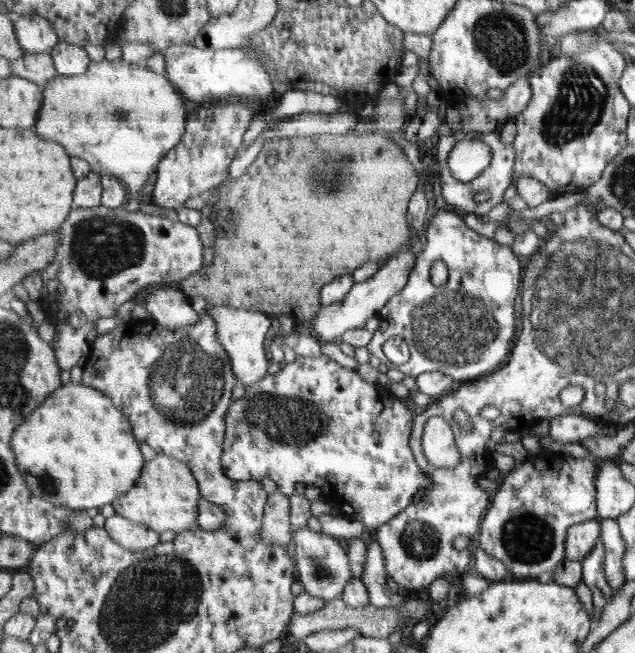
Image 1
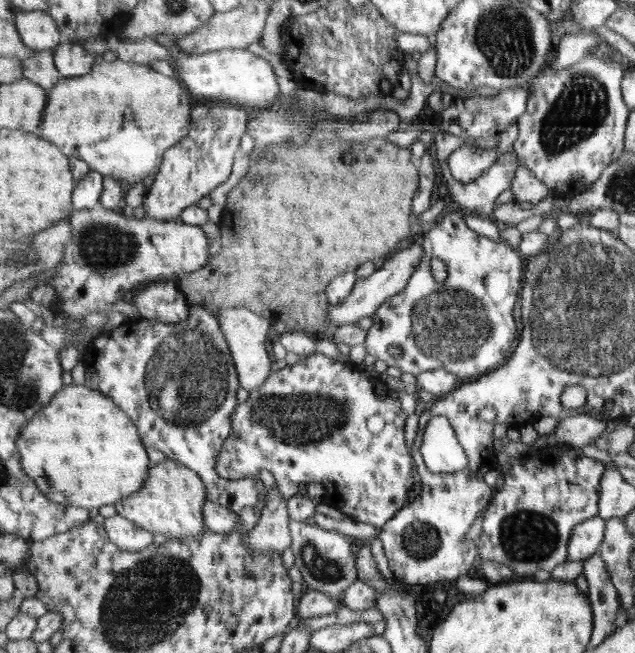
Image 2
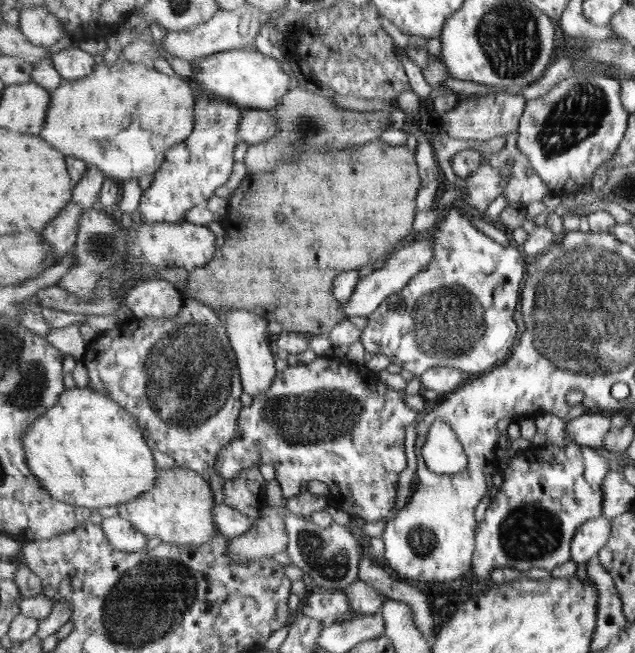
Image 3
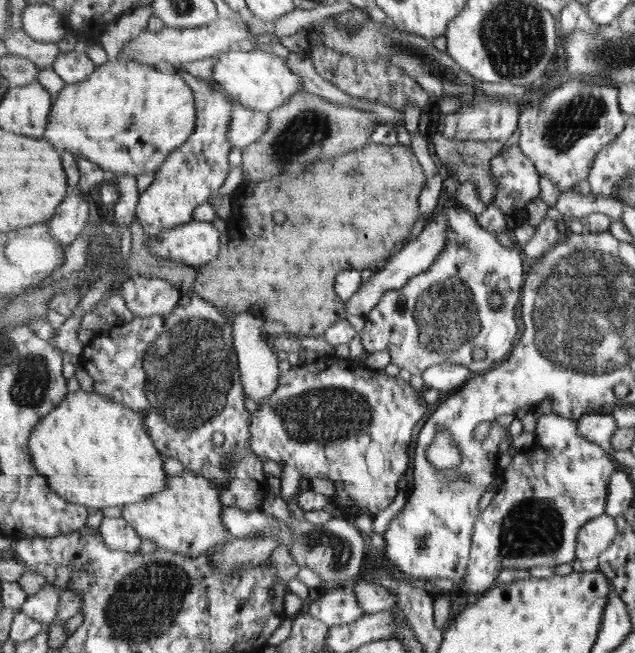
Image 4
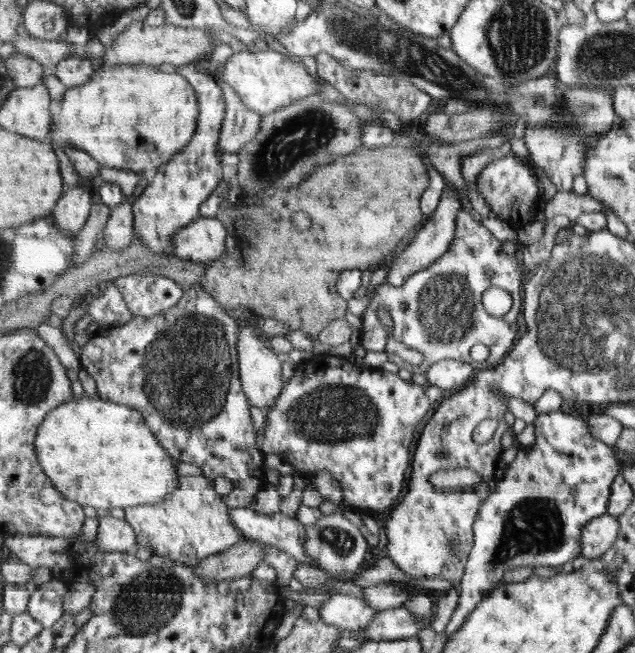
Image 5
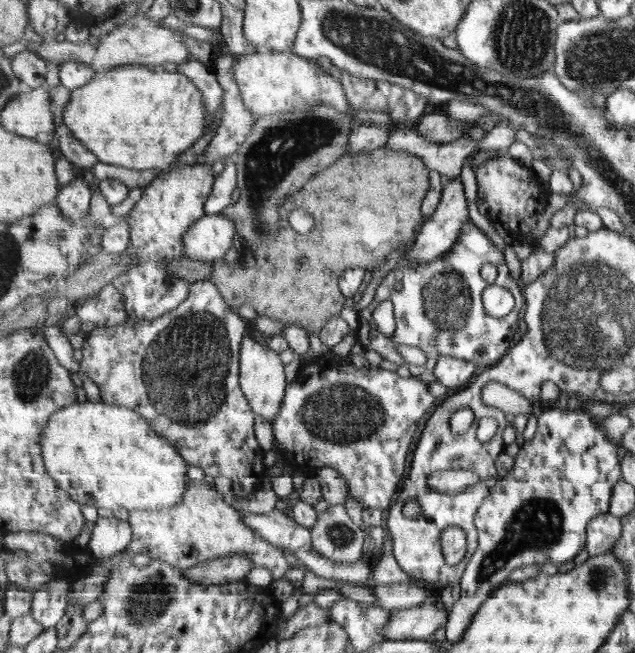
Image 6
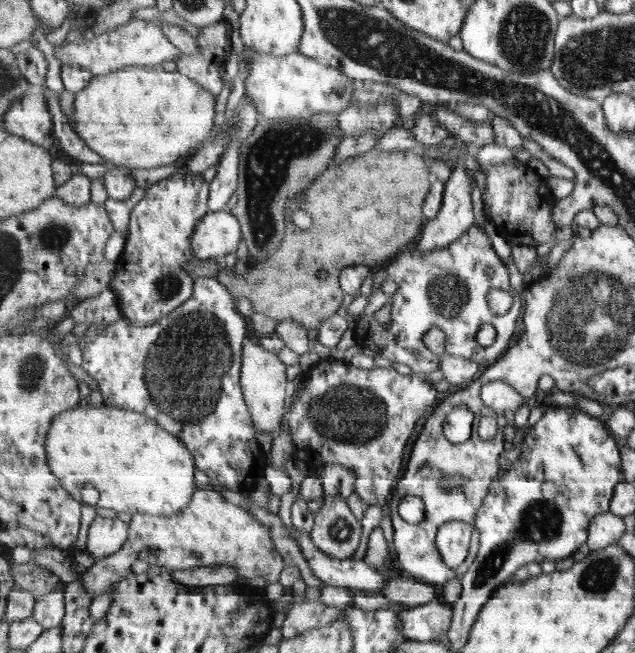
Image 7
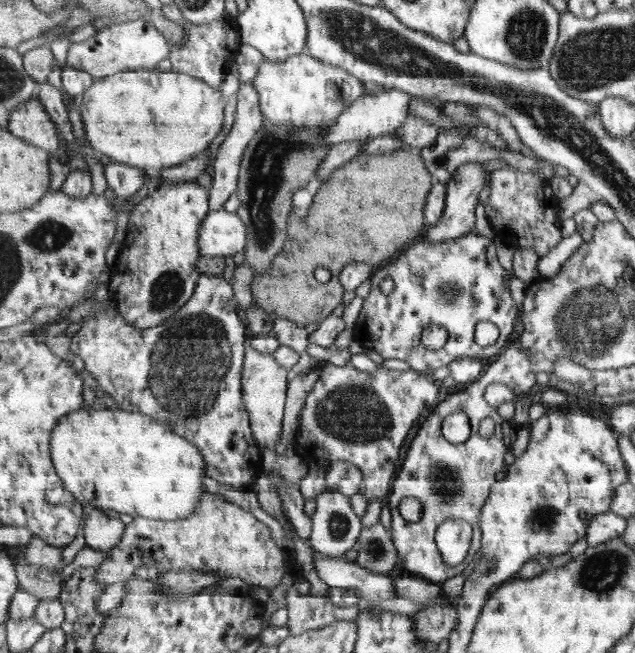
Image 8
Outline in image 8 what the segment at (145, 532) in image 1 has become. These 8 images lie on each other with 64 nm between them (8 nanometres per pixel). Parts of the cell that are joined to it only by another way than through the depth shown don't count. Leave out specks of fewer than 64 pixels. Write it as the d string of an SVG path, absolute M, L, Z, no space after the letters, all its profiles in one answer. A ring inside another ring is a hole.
M94 510L84 518L85 542L93 550L110 553L123 541L127 525L118 518L107 516L104 510Z

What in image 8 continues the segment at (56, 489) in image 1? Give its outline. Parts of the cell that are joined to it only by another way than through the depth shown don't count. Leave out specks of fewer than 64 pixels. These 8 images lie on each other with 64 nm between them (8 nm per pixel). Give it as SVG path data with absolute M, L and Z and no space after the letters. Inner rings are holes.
M104 407L101 410L79 409L63 416L55 432L51 433L51 458L67 489L84 504L89 502L103 510L115 510L133 517L141 515L160 521L187 518L198 510L199 499L205 493L201 484L201 478L207 476L203 452L191 444L191 440L179 436L167 425L140 412ZM91 484L94 486L93 498L88 501L83 490Z

